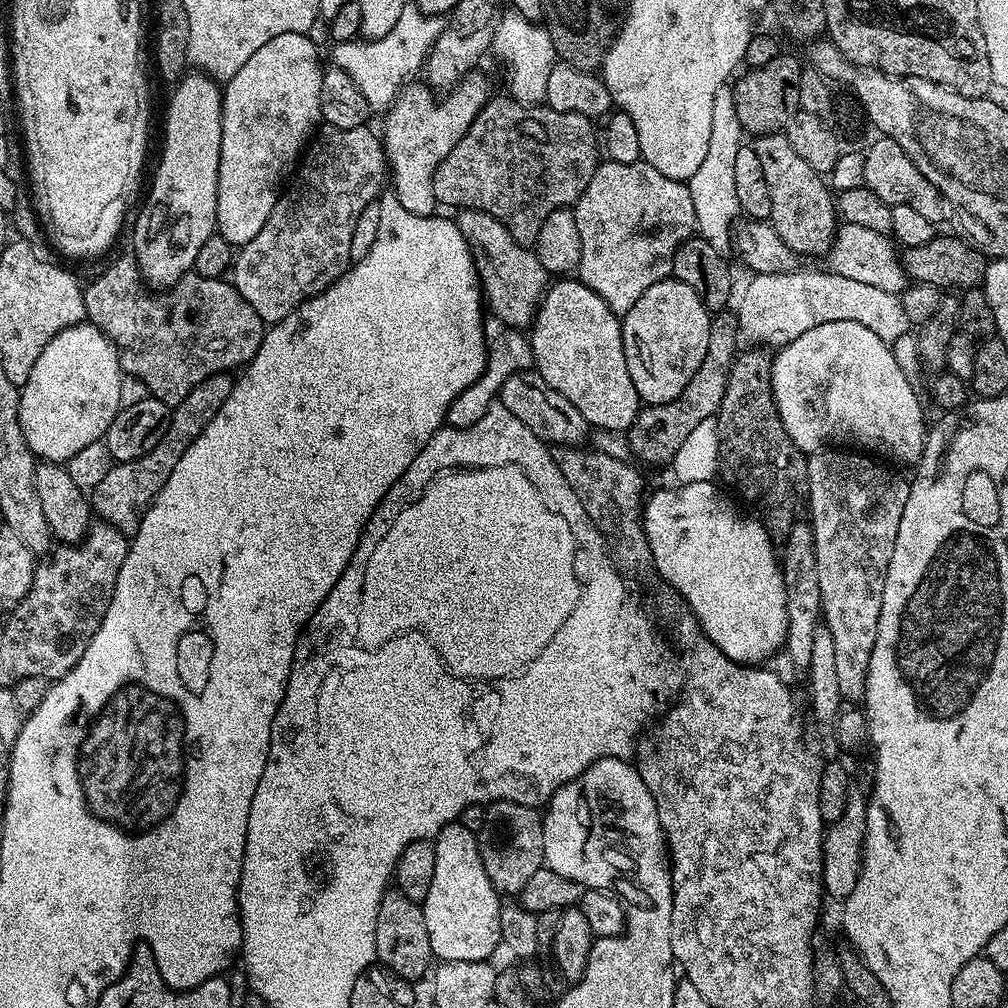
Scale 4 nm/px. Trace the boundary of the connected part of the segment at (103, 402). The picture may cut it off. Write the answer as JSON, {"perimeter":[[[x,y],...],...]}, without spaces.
{"perimeter":[[[81,322],[57,334],[38,354],[30,378],[20,388],[20,425],[33,456],[44,462],[64,464],[90,443],[103,441],[110,422],[120,413],[119,384],[122,373],[116,347],[87,322]]]}

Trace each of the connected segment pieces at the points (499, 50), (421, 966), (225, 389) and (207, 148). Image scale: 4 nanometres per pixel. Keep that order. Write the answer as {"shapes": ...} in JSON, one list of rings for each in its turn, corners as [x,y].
{"shapes":[[[[514,10],[505,11],[492,39],[491,51],[496,52],[498,59],[506,60],[509,70],[512,71],[512,99],[517,100],[519,104],[543,105],[546,101],[550,70],[558,62],[554,42],[548,37],[547,27],[522,18]]],[[[399,890],[385,892],[378,906],[376,960],[392,975],[409,982],[422,979],[427,974],[428,967],[430,972],[434,964],[423,907],[417,901],[406,898],[406,894],[402,894]]],[[[219,372],[206,378],[206,382],[194,386],[194,390],[190,390],[190,394],[186,394],[186,398],[182,398],[182,402],[178,402],[172,408],[172,417],[166,426],[166,434],[162,434],[162,442],[158,442],[154,450],[150,450],[137,460],[113,463],[107,469],[105,477],[90,492],[93,513],[103,523],[114,526],[124,536],[129,538],[135,536],[146,510],[154,502],[162,486],[166,486],[170,474],[174,474],[178,458],[182,458],[182,454],[190,450],[194,438],[198,438],[198,434],[202,434],[206,426],[210,426],[218,410],[222,410],[222,402],[230,398],[233,383],[231,375]]],[[[192,74],[196,76],[185,75],[179,83],[171,90],[172,101],[168,104],[168,117],[164,120],[164,149],[160,152],[160,165],[156,168],[156,177],[152,180],[152,189],[148,192],[148,201],[144,204],[144,209],[140,212],[140,217],[136,220],[136,229],[132,232],[132,244],[136,263],[140,268],[141,279],[145,285],[154,290],[163,290],[171,288],[184,275],[187,275],[193,269],[194,258],[198,258],[198,249],[206,238],[214,234],[216,228],[216,191],[218,190],[218,170],[220,169],[220,147],[222,146],[222,88],[217,81],[213,80],[207,74]]]]}

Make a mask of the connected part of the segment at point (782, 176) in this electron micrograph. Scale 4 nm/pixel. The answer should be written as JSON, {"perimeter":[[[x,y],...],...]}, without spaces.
{"perimeter":[[[771,132],[755,137],[754,147],[762,161],[766,182],[770,186],[770,223],[778,238],[782,238],[782,242],[786,242],[786,246],[790,246],[790,250],[795,252],[797,257],[823,257],[832,247],[832,241],[838,231],[836,201],[825,177],[815,172],[794,151],[794,146],[790,146],[783,132]]]}

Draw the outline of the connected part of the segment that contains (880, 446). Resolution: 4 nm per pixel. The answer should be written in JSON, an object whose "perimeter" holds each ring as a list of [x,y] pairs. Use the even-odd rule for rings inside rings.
{"perimeter":[[[826,322],[822,326],[814,326],[814,330],[806,330],[806,334],[784,345],[772,356],[772,389],[774,402],[778,406],[778,414],[782,418],[782,426],[786,426],[786,434],[790,434],[794,446],[798,446],[805,454],[818,452],[829,446],[847,446],[852,450],[863,450],[865,453],[875,454],[888,462],[897,460],[900,464],[912,465],[915,465],[924,455],[926,424],[924,428],[924,408],[920,405],[921,397],[912,389],[910,382],[906,382],[906,374],[902,374],[902,366],[898,366],[890,345],[882,338],[878,338],[874,330],[866,330],[866,326],[858,322]]]}

